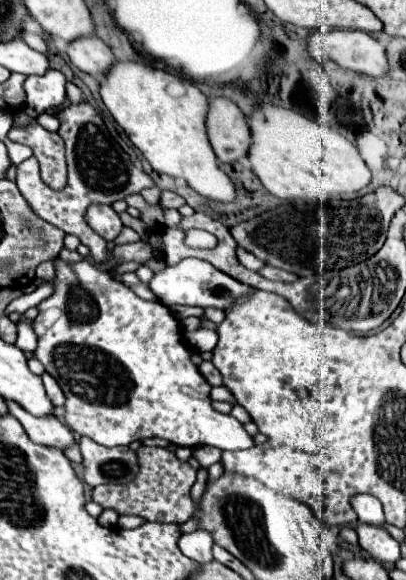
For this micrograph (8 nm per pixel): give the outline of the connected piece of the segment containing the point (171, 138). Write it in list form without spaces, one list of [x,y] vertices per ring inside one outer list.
[[[117,61],[105,75],[105,83],[99,93],[109,113],[155,171],[183,177],[187,185],[205,199],[219,203],[235,201],[235,185],[227,173],[221,171],[219,159],[207,137],[205,119],[209,99],[193,81],[141,63]]]

